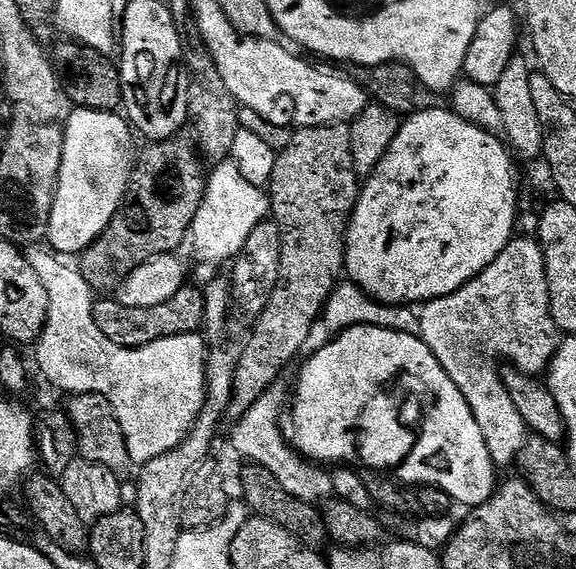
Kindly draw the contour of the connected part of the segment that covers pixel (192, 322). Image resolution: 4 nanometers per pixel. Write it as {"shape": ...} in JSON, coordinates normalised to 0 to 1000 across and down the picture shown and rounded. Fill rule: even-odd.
{"shape":[[[325,501],[314,504],[292,529],[262,540],[224,540],[198,522],[172,524],[163,536],[163,562],[174,585],[181,585],[181,592],[188,592],[188,599],[203,610],[253,610],[285,592],[342,583],[352,573],[354,548],[349,510],[342,503]]]}

